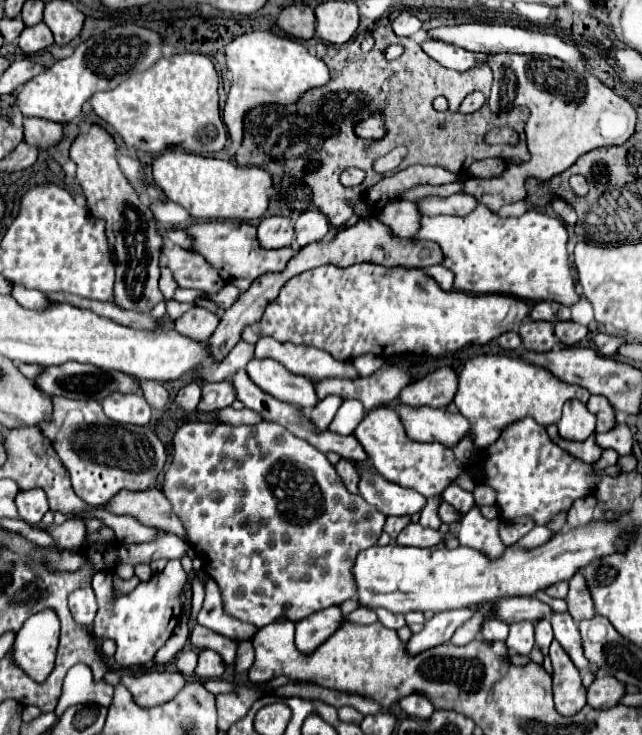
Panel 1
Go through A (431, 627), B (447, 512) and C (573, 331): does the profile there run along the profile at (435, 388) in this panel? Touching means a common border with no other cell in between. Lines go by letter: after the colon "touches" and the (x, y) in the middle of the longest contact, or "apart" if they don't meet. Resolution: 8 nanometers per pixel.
A: apart
B: apart
C: apart

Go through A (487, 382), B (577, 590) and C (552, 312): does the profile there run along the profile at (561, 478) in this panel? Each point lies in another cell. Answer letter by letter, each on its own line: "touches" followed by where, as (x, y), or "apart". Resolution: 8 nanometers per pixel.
A: touches (514, 422)
B: apart
C: apart

